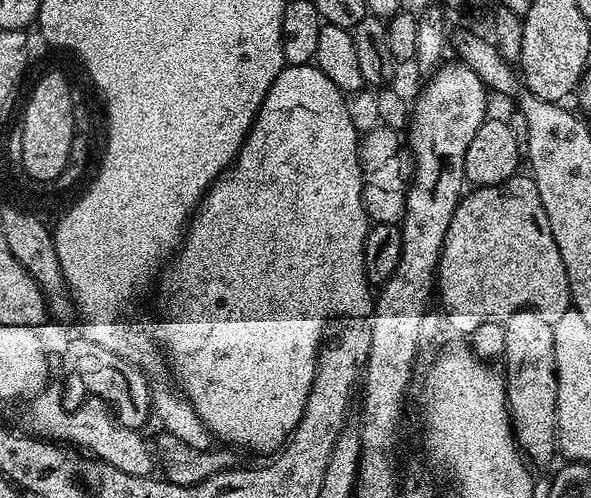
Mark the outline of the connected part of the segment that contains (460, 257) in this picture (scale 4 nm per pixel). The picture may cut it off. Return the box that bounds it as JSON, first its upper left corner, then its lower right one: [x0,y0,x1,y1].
[438,172,572,336]

